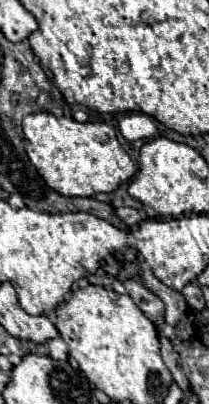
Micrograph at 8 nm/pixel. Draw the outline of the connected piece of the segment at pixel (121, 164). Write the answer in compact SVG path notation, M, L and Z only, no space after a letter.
M39 112L23 118L23 132L27 142L25 152L29 160L33 162L41 178L47 182L47 186L63 196L95 196L99 192L113 192L137 172L133 160L117 140L115 126L109 126L105 122L77 122L70 116L57 118L51 112Z

